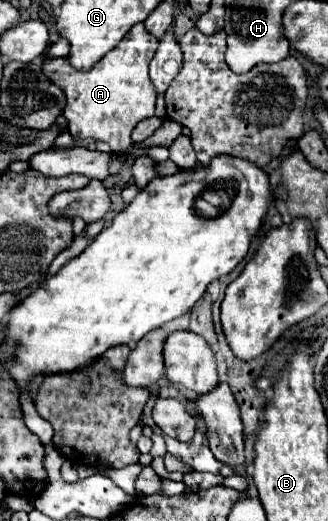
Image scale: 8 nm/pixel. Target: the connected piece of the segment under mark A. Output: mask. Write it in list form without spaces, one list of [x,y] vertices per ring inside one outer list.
[[[137,23],[121,39],[121,43],[89,71],[75,69],[69,63],[69,57],[47,57],[43,61],[45,77],[61,87],[67,95],[63,115],[69,121],[67,129],[75,141],[107,141],[113,151],[127,149],[131,145],[131,131],[135,129],[135,125],[141,119],[151,117],[155,111],[157,93],[149,77],[149,61],[157,51],[157,45],[159,39],[153,37],[143,23]]]

